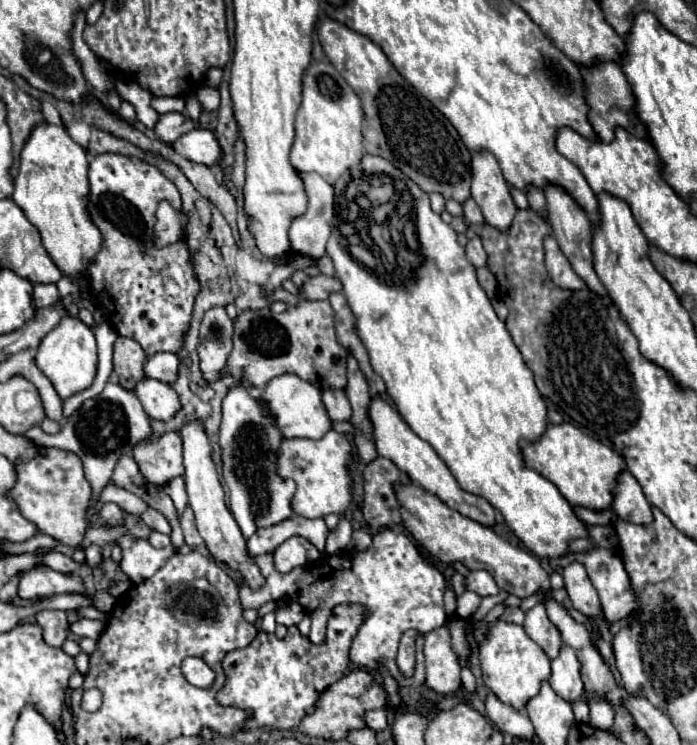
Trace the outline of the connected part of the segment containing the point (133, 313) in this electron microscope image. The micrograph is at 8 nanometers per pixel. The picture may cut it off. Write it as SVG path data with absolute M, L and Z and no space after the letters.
M102 153L98 157L90 157L90 171L88 171L88 183L90 183L90 195L88 195L88 213L98 231L102 233L102 249L88 265L88 273L92 279L92 291L96 295L96 301L102 305L102 311L106 319L112 323L112 327L134 341L140 343L140 347L148 353L178 353L184 345L184 333L188 331L190 317L192 317L192 305L198 295L198 281L192 275L192 261L190 253L184 241L176 245L168 245L164 249L158 249L154 245L154 211L156 205L166 199L176 209L180 209L180 193L176 185L154 165L136 159L126 157L120 153Z

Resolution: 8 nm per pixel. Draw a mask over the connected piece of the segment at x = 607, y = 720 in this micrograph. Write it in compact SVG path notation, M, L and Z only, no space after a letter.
M588 699L590 707L590 725L598 729L610 729L616 717L616 707L604 699Z

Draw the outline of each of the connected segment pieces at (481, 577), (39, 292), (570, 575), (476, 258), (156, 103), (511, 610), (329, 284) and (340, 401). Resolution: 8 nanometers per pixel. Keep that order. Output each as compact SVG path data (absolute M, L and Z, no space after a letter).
M480 569L480 571L470 571L464 579L466 579L466 589L478 593L480 597L496 595L496 593L500 591L498 585L496 585L496 581L494 581L494 579L490 577L490 573L486 573L484 569Z
M52 283L50 285L34 285L34 305L38 309L54 305L58 301L58 297L60 297L60 293L58 293L56 285L52 285Z
M572 561L562 569L562 575L564 575L564 587L568 591L572 605L586 617L596 617L596 613L600 613L600 601L584 565L578 561Z
M474 237L468 241L466 245L466 257L474 267L484 267L486 265L486 251L482 247L480 237Z
M152 97L150 105L158 115L164 115L164 113L170 113L170 111L182 111L184 99L182 97Z
M506 607L502 619L508 621L508 623L518 623L520 625L524 621L524 611L520 607Z
M316 275L308 277L306 283L300 289L302 299L328 299L332 291L340 291L342 285L336 277L326 277L326 275Z
M324 389L322 403L332 421L350 421L352 409L350 409L350 403L342 389Z

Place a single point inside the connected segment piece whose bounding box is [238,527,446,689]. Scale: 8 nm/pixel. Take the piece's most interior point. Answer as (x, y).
(391, 577)

